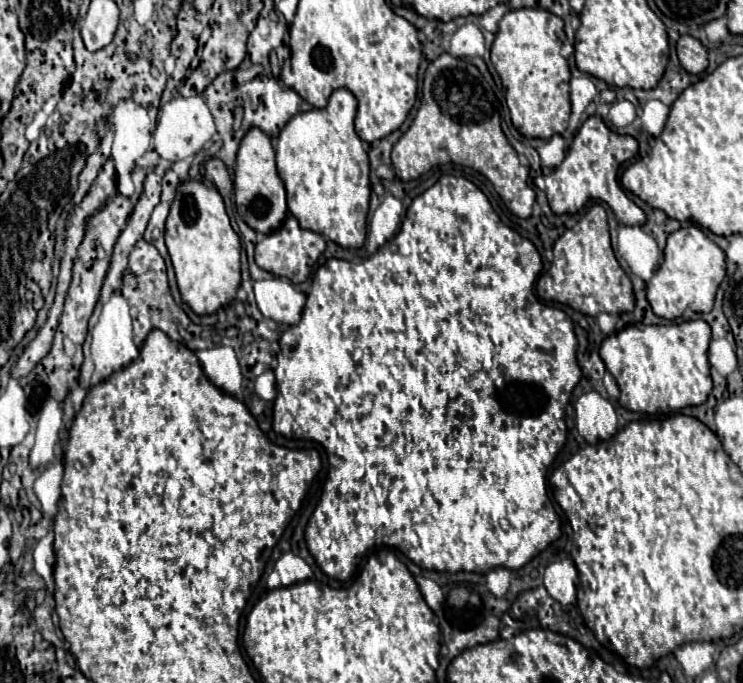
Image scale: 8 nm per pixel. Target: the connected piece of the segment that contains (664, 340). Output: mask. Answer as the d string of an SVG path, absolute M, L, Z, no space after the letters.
M705 320L669 326L635 322L621 332L607 336L599 354L619 384L619 404L623 408L645 414L673 414L679 408L703 404L713 390L709 364L705 368L709 340L711 328Z

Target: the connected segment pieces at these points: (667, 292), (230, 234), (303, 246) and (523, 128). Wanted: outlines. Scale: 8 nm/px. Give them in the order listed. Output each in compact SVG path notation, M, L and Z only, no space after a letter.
M691 224L669 234L663 254L663 264L647 282L647 300L653 312L667 320L679 318L687 308L699 314L711 312L715 292L725 278L725 252L701 228Z
M191 178L179 182L165 222L165 246L177 274L181 298L195 314L213 314L233 300L241 284L241 244L231 228L223 198L213 184Z
M287 216L283 226L279 230L273 230L271 234L261 236L261 240L255 246L255 262L259 268L275 274L275 276L285 276L295 284L301 284L309 278L311 268L315 266L317 258L325 250L325 240L321 234L315 234L313 230L305 230L299 226L295 216Z
M509 10L499 22L499 30L491 46L491 62L503 82L513 126L527 138L551 138L553 134L563 134L567 128L571 116L571 74L567 60L559 54L563 40L563 20L549 10Z

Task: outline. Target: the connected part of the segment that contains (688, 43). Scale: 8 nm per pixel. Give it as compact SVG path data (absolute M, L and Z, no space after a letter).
M685 34L677 40L677 56L679 56L683 68L691 74L701 74L707 68L707 50L693 36Z

